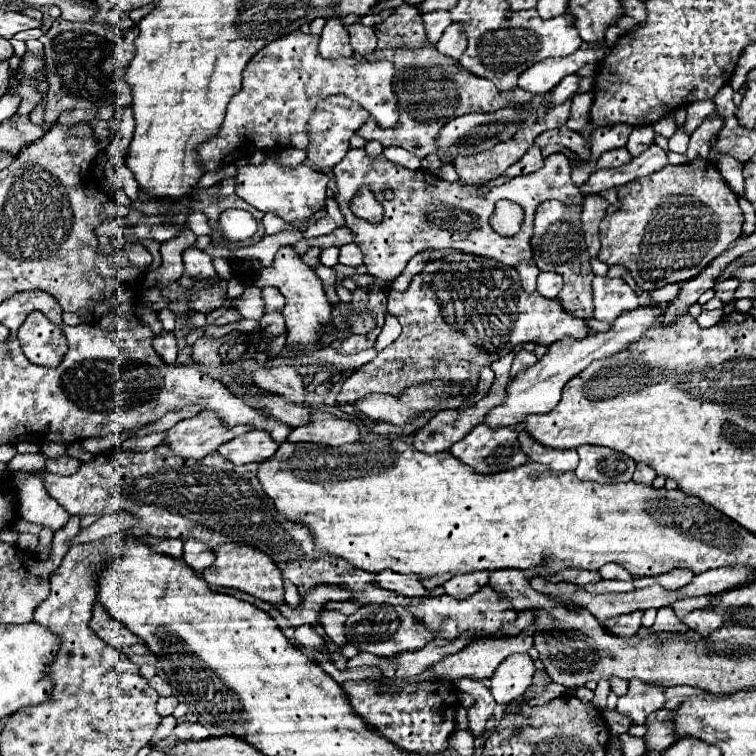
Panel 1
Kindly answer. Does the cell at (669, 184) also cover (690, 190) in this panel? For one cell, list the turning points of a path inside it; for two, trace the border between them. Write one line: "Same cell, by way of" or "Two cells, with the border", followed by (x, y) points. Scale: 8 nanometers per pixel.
Same cell, by way of (679, 189)

